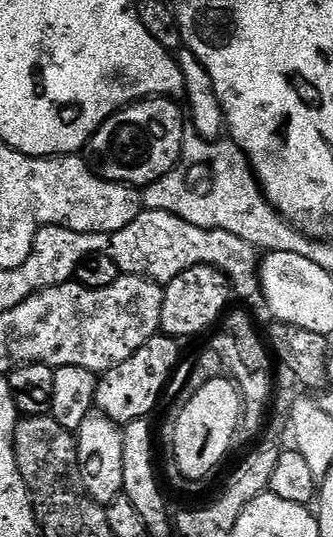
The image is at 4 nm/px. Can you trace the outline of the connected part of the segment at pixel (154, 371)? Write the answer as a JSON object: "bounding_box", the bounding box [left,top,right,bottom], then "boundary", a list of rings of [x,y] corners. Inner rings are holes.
{"bounding_box":[94,336,179,424],"boundary":[[[155,336],[148,339],[118,366],[105,371],[98,379],[94,401],[97,409],[107,418],[125,424],[137,418],[150,418],[158,406],[158,397],[170,378],[170,369],[178,362],[179,339],[169,336]]]}

